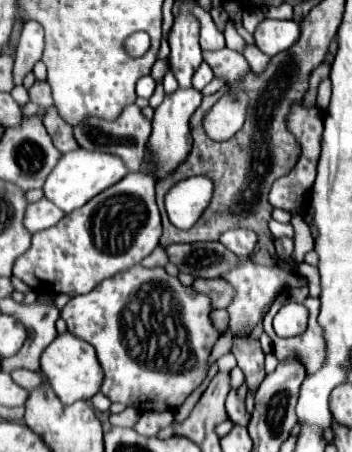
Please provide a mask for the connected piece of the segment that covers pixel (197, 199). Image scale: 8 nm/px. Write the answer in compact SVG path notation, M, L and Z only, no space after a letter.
M189 177L181 183L177 183L165 197L165 209L173 223L173 217L199 217L205 209L205 187L213 187L213 183L207 177Z

